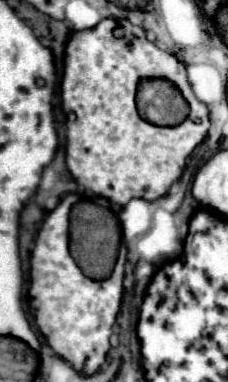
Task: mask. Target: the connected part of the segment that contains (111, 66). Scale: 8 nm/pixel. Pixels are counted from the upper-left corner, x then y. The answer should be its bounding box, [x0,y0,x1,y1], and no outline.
[61,19,209,207]

